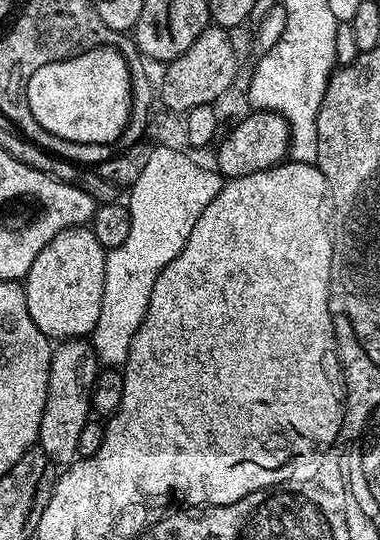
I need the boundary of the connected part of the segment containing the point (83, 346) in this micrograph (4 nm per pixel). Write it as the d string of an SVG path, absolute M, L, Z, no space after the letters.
M88 339L67 340L56 345L51 370L49 371L47 406L43 410L43 422L39 426L39 434L37 435L39 447L51 457L54 465L68 466L78 459L79 434L82 432L85 423L91 418L90 396L98 373L99 361L97 355L93 352L92 343Z

